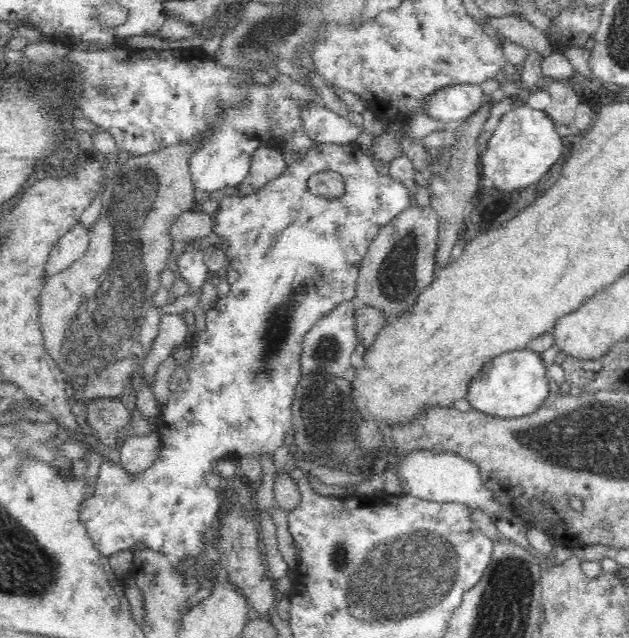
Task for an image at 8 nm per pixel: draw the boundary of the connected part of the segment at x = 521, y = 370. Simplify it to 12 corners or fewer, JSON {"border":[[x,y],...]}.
{"border":[[528,348],[474,375],[474,410],[520,418],[550,394],[547,367]]}

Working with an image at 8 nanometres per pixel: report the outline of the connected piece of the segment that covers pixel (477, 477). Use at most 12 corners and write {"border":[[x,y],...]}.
{"border":[[414,450],[392,470],[402,494],[462,503],[506,540],[532,548],[525,522],[484,486],[477,463]]}

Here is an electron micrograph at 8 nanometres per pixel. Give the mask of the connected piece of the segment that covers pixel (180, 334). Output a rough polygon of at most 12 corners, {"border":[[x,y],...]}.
{"border":[[163,314],[142,364],[145,386],[158,365],[184,344],[188,325],[180,314]]}

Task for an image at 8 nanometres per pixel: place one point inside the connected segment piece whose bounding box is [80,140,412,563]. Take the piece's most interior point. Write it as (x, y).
(298, 256)

